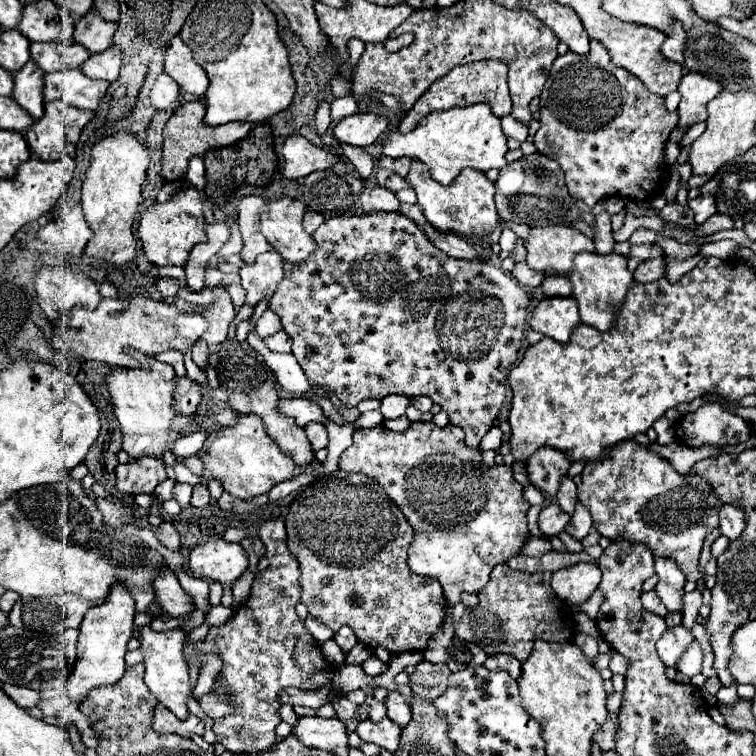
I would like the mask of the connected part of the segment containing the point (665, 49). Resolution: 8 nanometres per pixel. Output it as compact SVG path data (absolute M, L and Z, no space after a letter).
M674 24L672 32L666 36L666 42L662 44L662 54L670 62L678 62L684 68L684 42L686 32L680 28L680 24Z

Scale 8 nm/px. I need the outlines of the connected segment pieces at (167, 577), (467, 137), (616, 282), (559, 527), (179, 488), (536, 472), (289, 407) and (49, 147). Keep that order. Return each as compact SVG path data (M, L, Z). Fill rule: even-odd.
M168 568L154 580L154 588L156 588L156 600L170 616L186 618L196 612L192 598L182 590L178 578Z
M472 104L464 108L450 108L442 112L430 112L412 132L400 134L398 130L390 132L384 142L384 156L390 158L414 158L424 162L430 168L436 182L448 186L456 180L458 172L464 168L476 168L488 172L490 168L504 168L508 162L504 154L508 152L506 136L500 128L500 118L492 114L486 104Z
M580 252L574 260L574 270L570 272L570 280L572 280L572 296L578 302L580 308L580 318L582 324L592 326L600 332L608 332L610 328L616 326L616 316L620 312L620 306L624 304L624 298L634 282L632 272L626 266L626 258L620 254L590 254L590 252Z
M558 504L544 506L538 516L538 526L544 536L558 536L560 532L564 532L568 522L570 522L570 516L566 512L562 512L562 508Z
M176 482L176 486L174 486L174 498L180 502L182 508L186 508L190 504L190 496L192 496L192 486Z
M540 448L532 458L526 462L526 472L530 484L542 490L548 496L556 496L560 490L562 478L568 474L570 460L562 452L554 448Z
M294 398L294 400L278 400L278 412L290 416L296 420L298 426L306 426L310 422L322 422L324 412L322 408L306 398Z
M60 100L44 104L44 116L36 120L32 128L28 128L26 142L36 158L50 162L58 160L60 154L74 156L82 130L76 130L70 124L70 118L66 116L68 108L70 106L60 104Z

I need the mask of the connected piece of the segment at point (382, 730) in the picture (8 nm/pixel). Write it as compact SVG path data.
M384 718L382 722L374 724L370 720L364 720L358 724L356 734L364 740L364 742L372 742L378 744L380 748L388 750L388 752L396 752L398 748L398 740L400 740L400 726L394 724L392 720Z

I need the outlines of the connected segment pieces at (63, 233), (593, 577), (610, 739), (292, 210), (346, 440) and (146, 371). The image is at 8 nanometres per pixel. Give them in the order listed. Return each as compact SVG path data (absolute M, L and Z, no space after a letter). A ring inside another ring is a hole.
M74 206L70 212L50 220L38 230L38 238L50 244L58 254L78 258L82 256L84 244L90 240L92 230L88 228L80 206Z
M578 562L552 574L552 590L566 606L582 606L600 584L600 568L596 564Z
M608 718L604 722L604 726L594 734L594 742L598 742L602 752L616 750L616 722Z
M292 198L268 202L260 214L264 238L290 264L302 264L316 250L316 240L304 232L302 220L304 204Z
M328 418L324 420L324 426L328 430L330 442L328 442L328 458L324 462L322 474L330 474L330 472L334 472L338 468L338 458L340 458L342 450L352 444L352 432L354 432L354 428L348 426L348 424L346 426L338 426L338 424L334 424Z
M140 358L142 368L130 370L130 368L116 368L110 376L106 376L108 390L112 394L114 404L114 416L120 422L122 440L124 440L124 452L138 460L142 456L162 458L164 452L172 450L174 442L186 434L172 430L172 420L176 416L182 416L176 410L176 398L174 398L174 368L170 364L158 362L154 358Z

